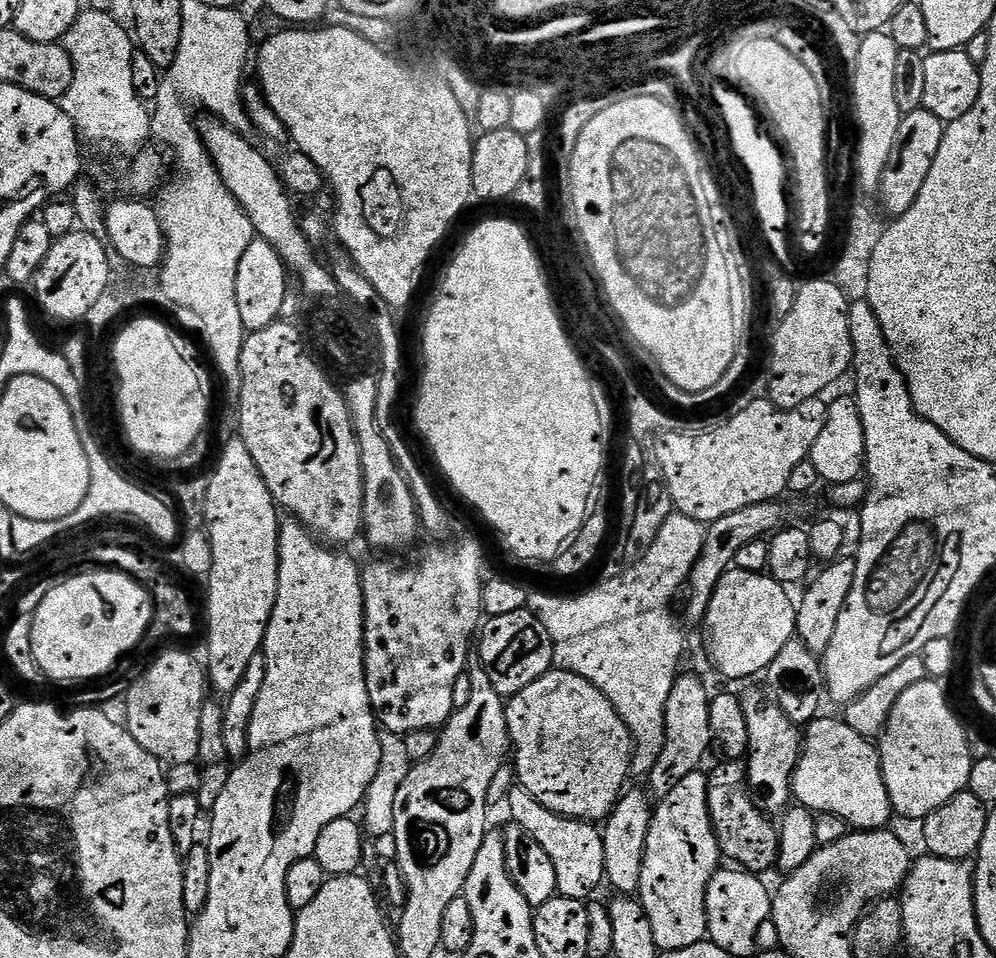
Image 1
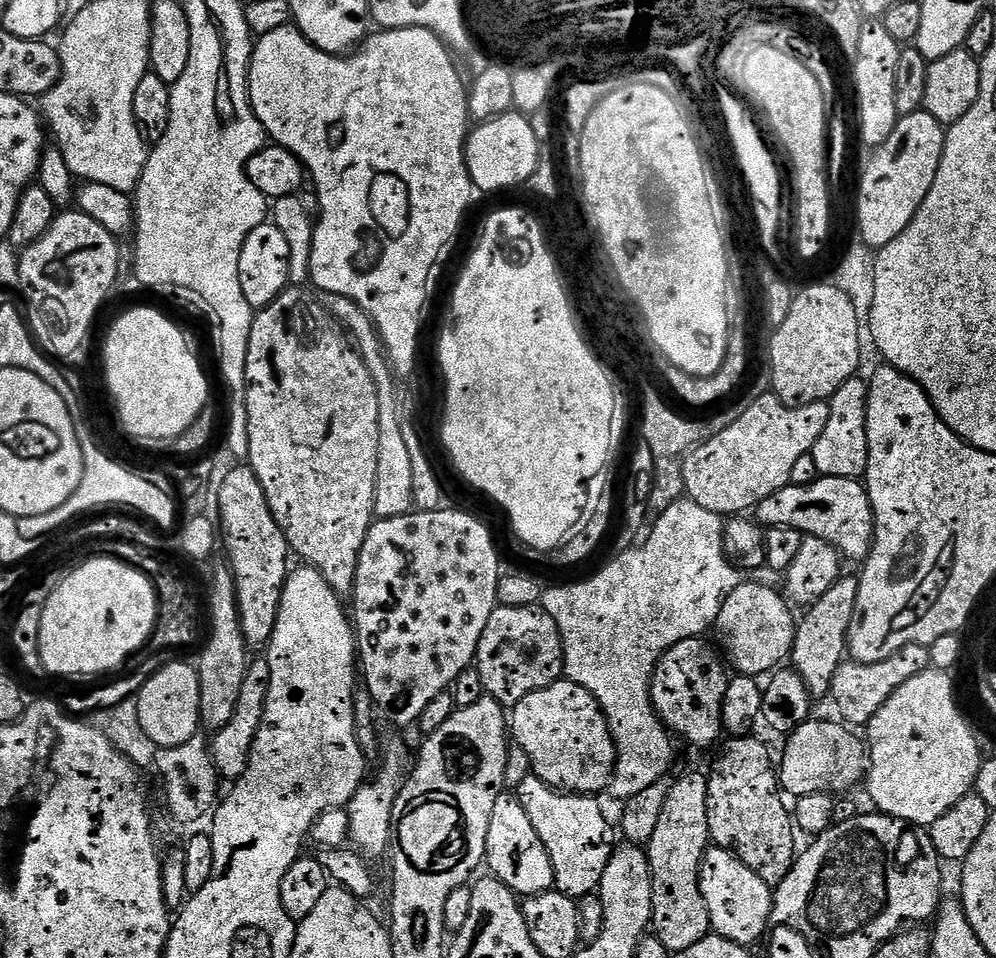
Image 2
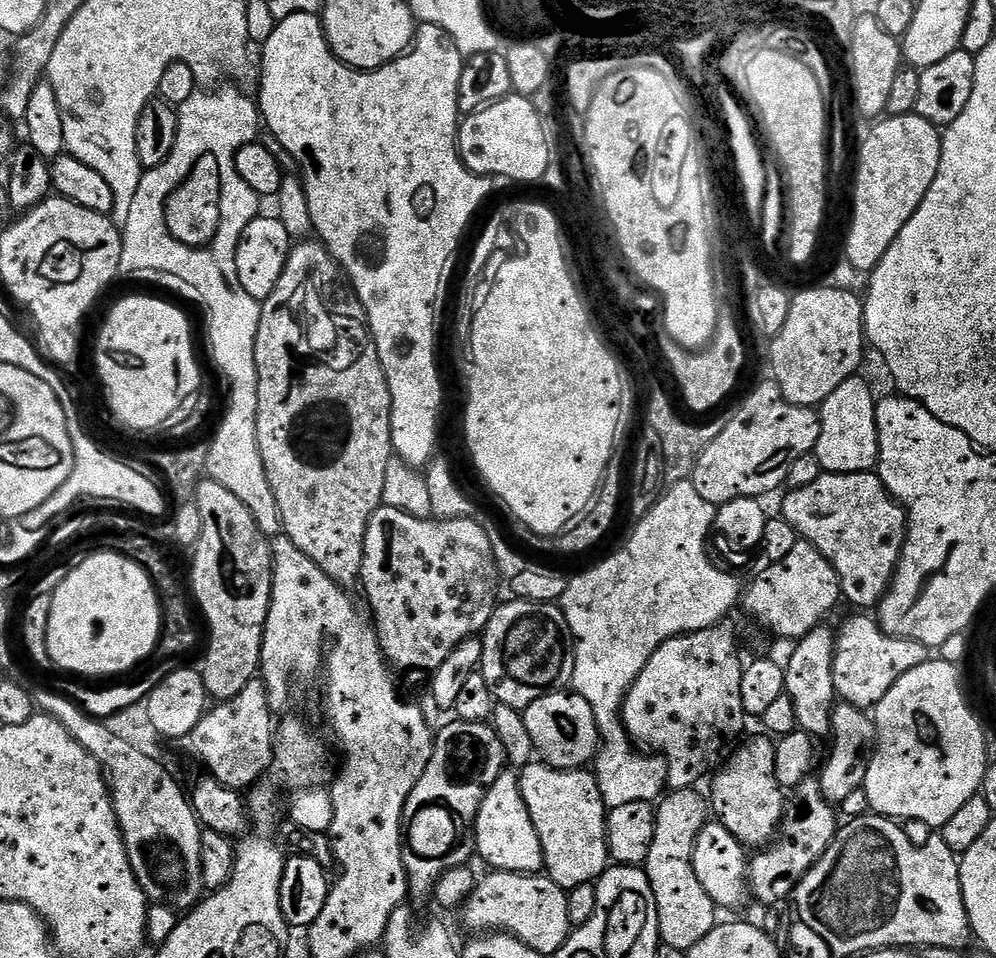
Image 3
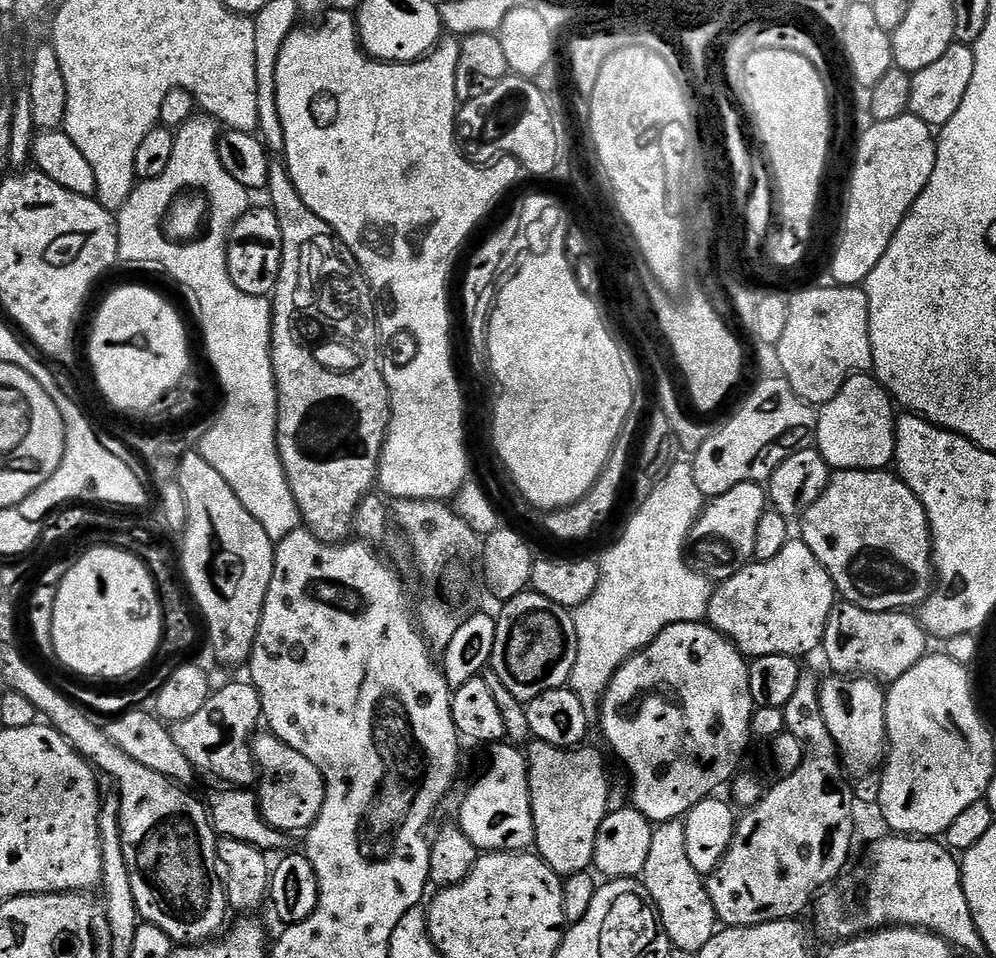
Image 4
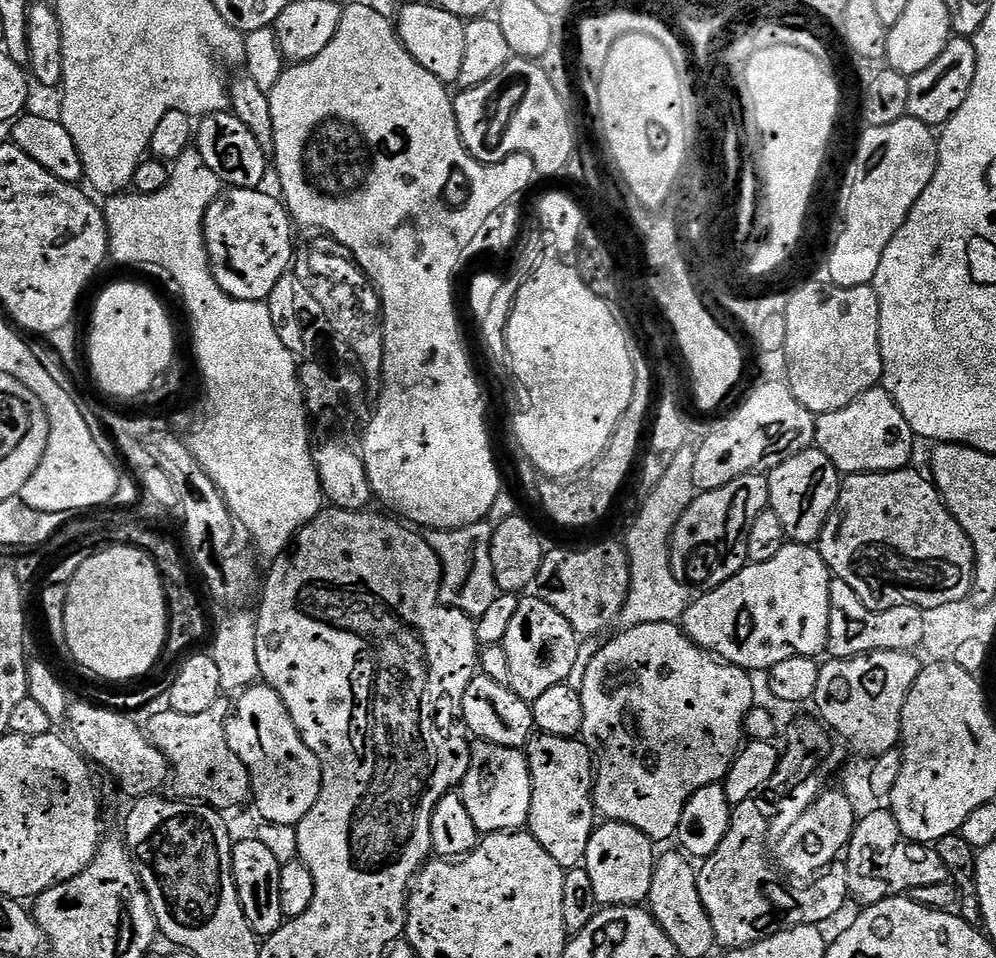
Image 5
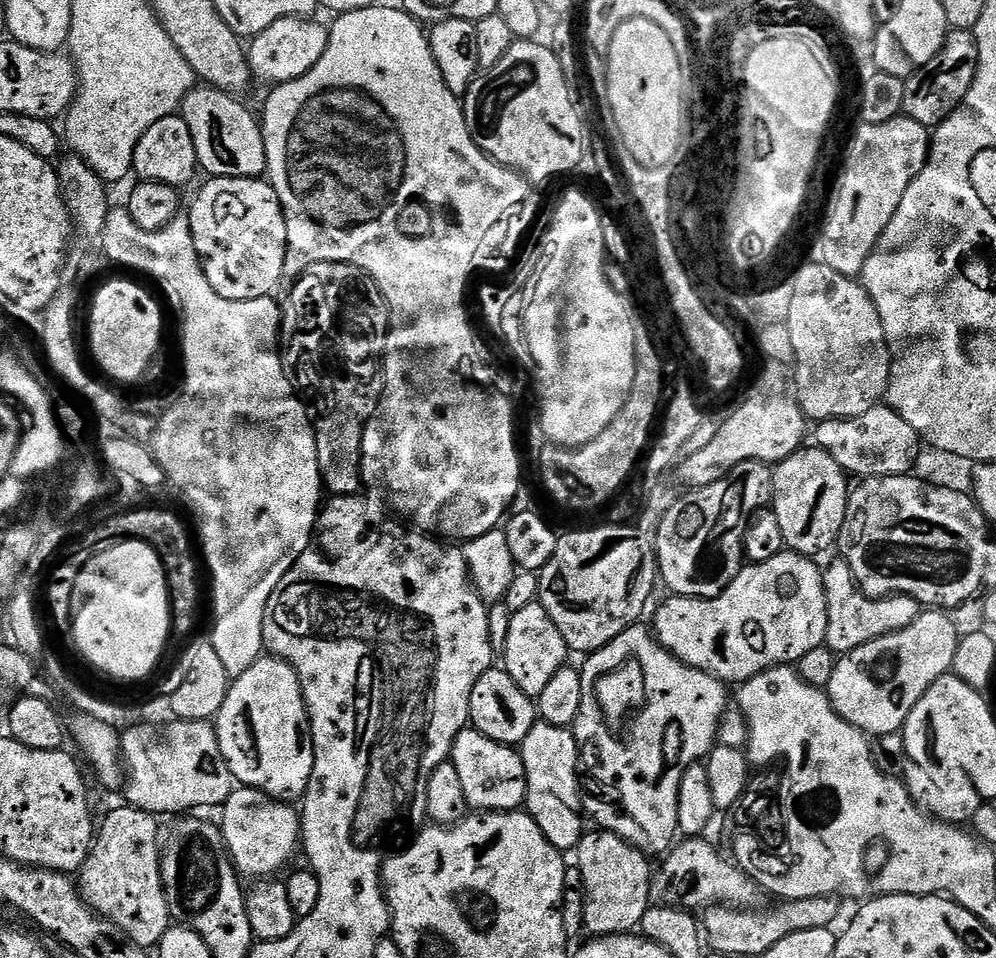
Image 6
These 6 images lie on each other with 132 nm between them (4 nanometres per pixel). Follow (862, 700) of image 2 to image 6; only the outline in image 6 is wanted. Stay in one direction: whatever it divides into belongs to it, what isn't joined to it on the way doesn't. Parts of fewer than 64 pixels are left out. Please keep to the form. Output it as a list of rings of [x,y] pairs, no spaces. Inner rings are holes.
[[[839,558],[833,560],[829,568],[823,569],[826,592],[826,638],[824,643],[831,652],[843,654],[858,650],[858,646],[866,646],[866,642],[874,642],[874,638],[882,638],[886,634],[906,630],[906,626],[914,622],[914,618],[920,616],[922,605],[914,598],[883,596],[881,600],[876,600],[859,588],[845,560]]]

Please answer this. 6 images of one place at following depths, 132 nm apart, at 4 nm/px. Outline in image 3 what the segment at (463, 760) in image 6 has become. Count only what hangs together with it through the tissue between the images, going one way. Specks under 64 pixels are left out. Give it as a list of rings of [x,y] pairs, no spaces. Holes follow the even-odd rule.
[[[505,770],[484,793],[484,801],[478,810],[476,819],[476,851],[489,865],[489,869],[498,872],[544,872],[542,842],[538,842],[538,830],[526,810],[522,798],[520,777],[515,771]]]

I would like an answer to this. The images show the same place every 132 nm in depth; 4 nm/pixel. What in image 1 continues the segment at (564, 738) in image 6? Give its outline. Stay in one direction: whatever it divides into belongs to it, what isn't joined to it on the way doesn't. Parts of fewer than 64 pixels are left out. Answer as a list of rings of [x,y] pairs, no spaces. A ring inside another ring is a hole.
[[[513,786],[507,796],[506,809],[512,815],[511,823],[526,830],[550,858],[556,875],[557,893],[566,898],[587,901],[588,896],[596,892],[596,887],[605,883],[604,874],[604,838],[601,829],[595,823],[575,820],[569,816],[560,816],[546,810],[532,795],[519,786]]]

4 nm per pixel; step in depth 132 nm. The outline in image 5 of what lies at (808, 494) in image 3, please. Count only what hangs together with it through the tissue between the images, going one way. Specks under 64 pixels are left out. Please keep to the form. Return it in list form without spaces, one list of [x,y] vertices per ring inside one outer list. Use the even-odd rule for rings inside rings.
[[[909,466],[899,468],[897,472],[857,472],[845,475],[840,486],[838,502],[834,506],[830,518],[824,523],[824,529],[818,541],[822,558],[832,572],[833,577],[846,582],[846,586],[850,586],[850,590],[854,590],[854,594],[858,594],[858,598],[862,598],[864,605],[875,612],[901,608],[907,604],[911,608],[923,610],[943,606],[950,602],[967,600],[972,595],[976,575],[976,555],[972,549],[970,538],[966,534],[966,530],[962,530],[962,526],[958,526],[958,522],[950,514],[950,510],[944,504],[944,499],[940,497],[940,492],[936,489],[936,485],[932,483],[925,473],[923,476],[922,473],[915,472],[914,469],[915,467]]]

